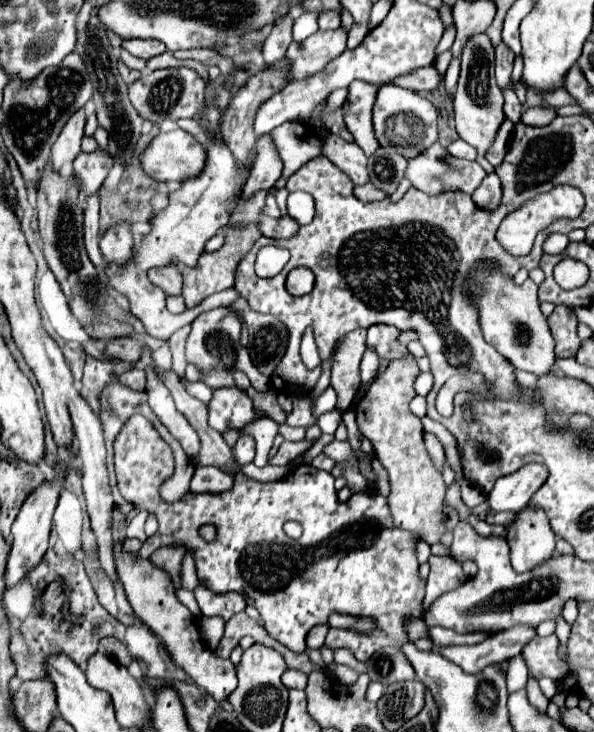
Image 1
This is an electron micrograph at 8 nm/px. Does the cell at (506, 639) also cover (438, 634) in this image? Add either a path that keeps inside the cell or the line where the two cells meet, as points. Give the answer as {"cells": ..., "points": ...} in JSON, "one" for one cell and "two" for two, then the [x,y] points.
{"cells":"two","points":[[438,647],[447,647],[448,645],[480,644],[481,642],[488,640],[491,636],[493,636],[493,634],[496,633]]}

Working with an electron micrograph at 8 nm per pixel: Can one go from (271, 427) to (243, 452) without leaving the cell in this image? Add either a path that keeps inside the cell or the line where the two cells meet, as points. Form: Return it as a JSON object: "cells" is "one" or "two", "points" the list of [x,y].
{"cells":"two","points":[[242,433],[247,433],[251,436],[254,436],[256,442],[256,456],[254,462]]}

